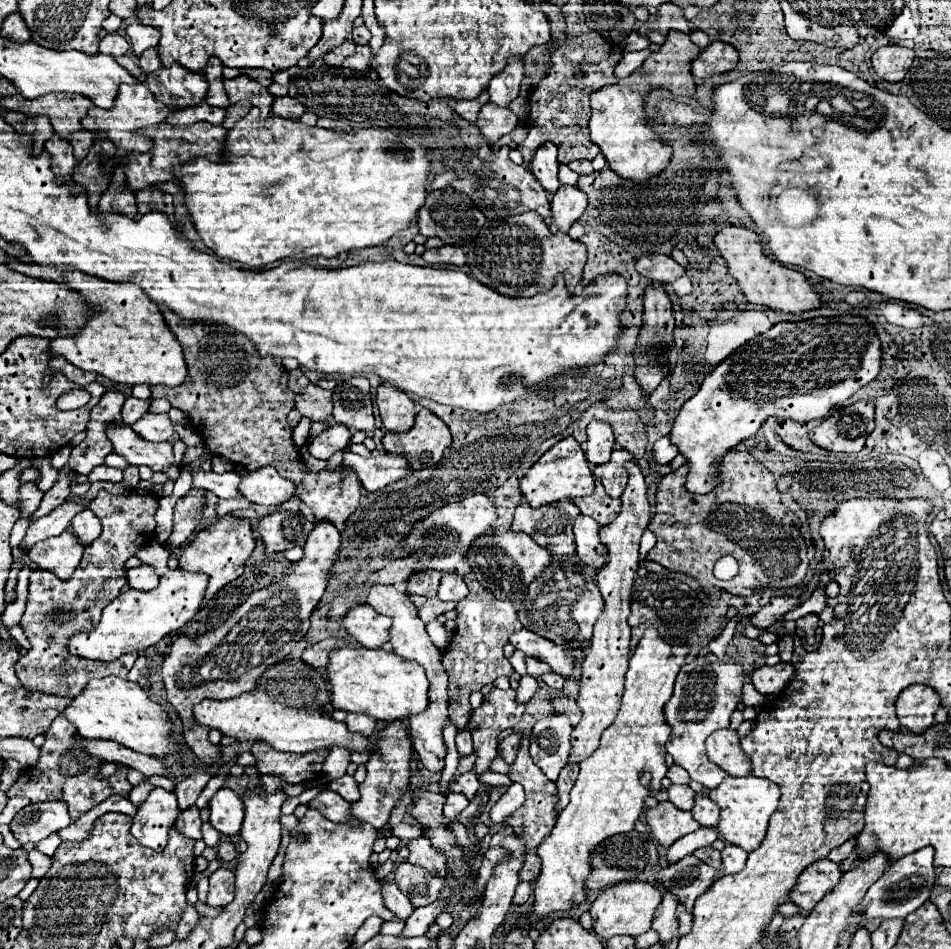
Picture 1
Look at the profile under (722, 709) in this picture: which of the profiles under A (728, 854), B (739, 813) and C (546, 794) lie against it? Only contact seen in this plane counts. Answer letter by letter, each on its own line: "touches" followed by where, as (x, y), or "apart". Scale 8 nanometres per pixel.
A: apart
B: touches (720, 783)
C: apart

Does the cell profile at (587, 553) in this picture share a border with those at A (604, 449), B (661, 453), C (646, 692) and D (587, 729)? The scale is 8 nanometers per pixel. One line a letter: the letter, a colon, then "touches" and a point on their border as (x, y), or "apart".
A: apart
B: apart
C: apart
D: touches (606, 548)

